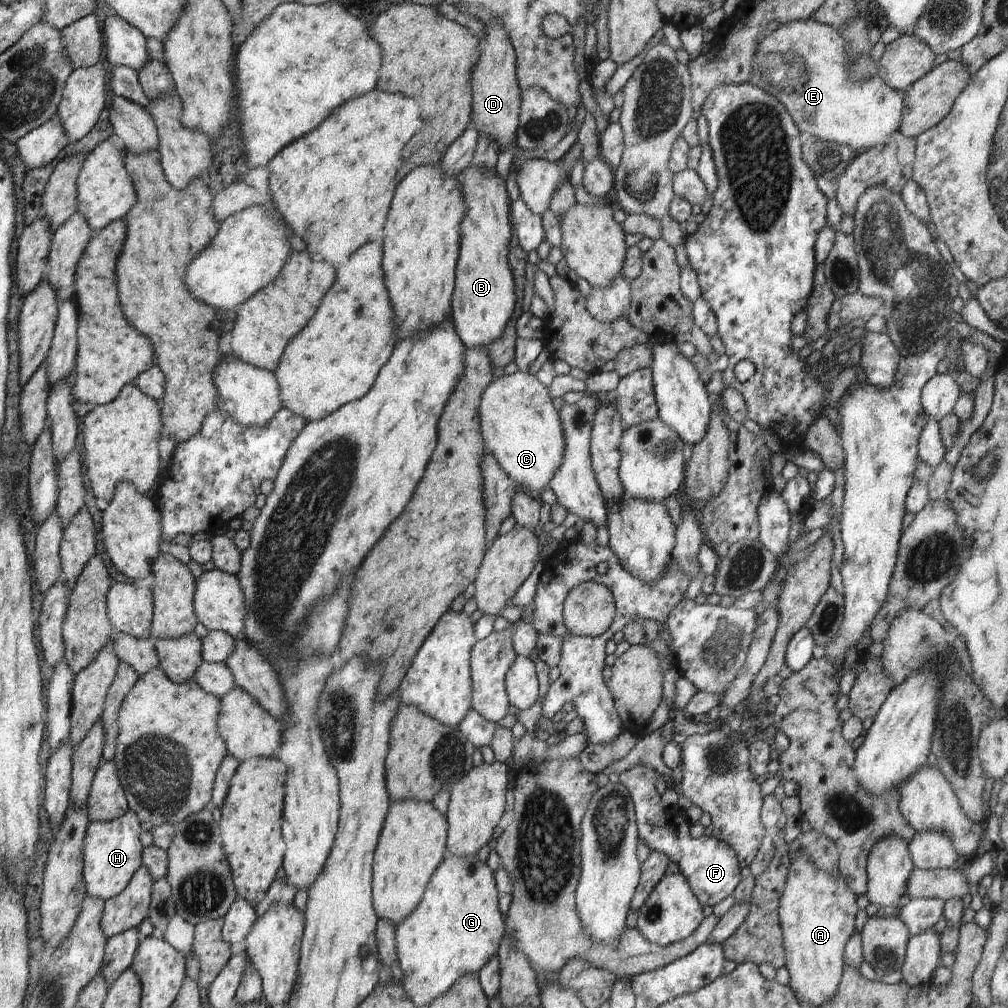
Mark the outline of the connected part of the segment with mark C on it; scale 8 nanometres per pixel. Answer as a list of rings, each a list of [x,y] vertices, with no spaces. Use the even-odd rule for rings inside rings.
[[[517,371],[513,374],[502,375],[497,380],[488,383],[477,408],[480,430],[484,439],[486,452],[492,454],[501,469],[514,479],[521,490],[534,493],[542,492],[548,488],[550,479],[558,470],[563,461],[565,440],[562,423],[558,410],[552,403],[552,397],[545,387],[534,375],[528,371]]]

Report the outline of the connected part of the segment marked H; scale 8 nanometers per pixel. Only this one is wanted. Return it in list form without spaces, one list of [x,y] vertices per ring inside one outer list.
[[[130,810],[113,821],[91,822],[87,826],[83,840],[83,877],[88,895],[106,902],[128,886],[130,879],[142,865],[143,847],[139,837],[142,832],[136,813]]]

